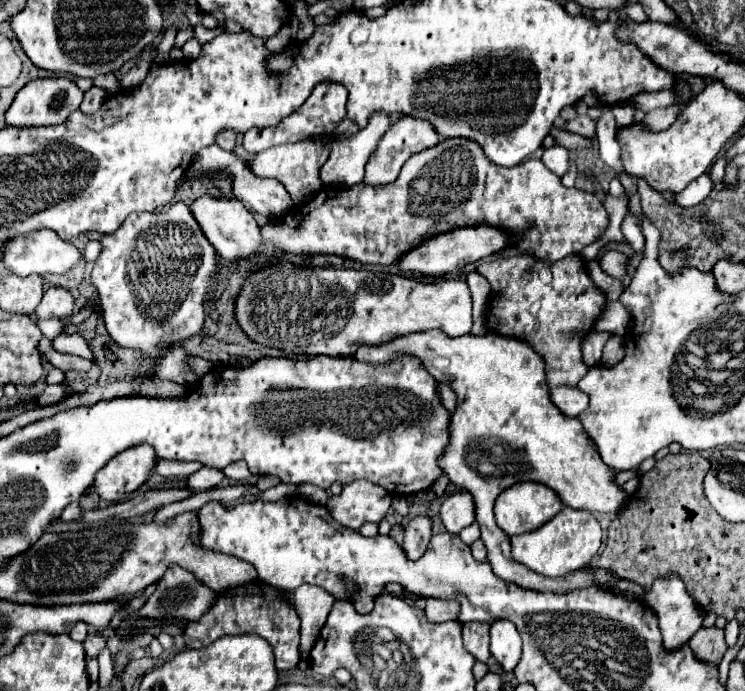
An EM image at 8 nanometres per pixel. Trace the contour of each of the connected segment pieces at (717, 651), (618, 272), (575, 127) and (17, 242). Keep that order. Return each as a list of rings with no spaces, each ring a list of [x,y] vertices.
[[[700,628],[696,632],[696,636],[692,636],[688,640],[688,646],[692,648],[694,656],[702,662],[708,662],[708,664],[720,664],[722,656],[726,654],[728,646],[724,642],[724,632],[718,630],[718,628]]]
[[[606,252],[606,258],[602,260],[602,270],[614,278],[624,278],[628,268],[628,258],[618,252]]]
[[[576,116],[576,118],[568,120],[568,122],[564,122],[562,130],[568,130],[568,132],[574,132],[574,134],[592,138],[592,134],[594,134],[594,122],[588,116]]]
[[[42,228],[36,232],[28,232],[24,236],[14,236],[12,240],[8,240],[4,244],[4,252],[2,252],[2,264],[14,272],[16,276],[30,276],[30,274],[62,274],[66,270],[70,270],[78,260],[82,258],[80,250],[64,240],[60,240],[60,236],[56,236],[56,232]]]

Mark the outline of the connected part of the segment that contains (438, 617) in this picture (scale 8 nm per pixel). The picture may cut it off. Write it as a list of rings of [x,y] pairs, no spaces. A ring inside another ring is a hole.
[[[428,598],[426,600],[426,618],[430,622],[448,622],[458,618],[460,612],[460,604],[452,602],[452,600],[436,600],[436,598]]]

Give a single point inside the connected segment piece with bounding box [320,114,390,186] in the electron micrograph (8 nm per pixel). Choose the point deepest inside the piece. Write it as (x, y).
(345, 166)

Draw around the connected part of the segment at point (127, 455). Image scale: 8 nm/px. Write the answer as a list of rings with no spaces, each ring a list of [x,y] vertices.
[[[136,444],[108,460],[96,474],[94,490],[102,500],[118,502],[126,494],[138,490],[150,476],[158,456],[150,444]]]

